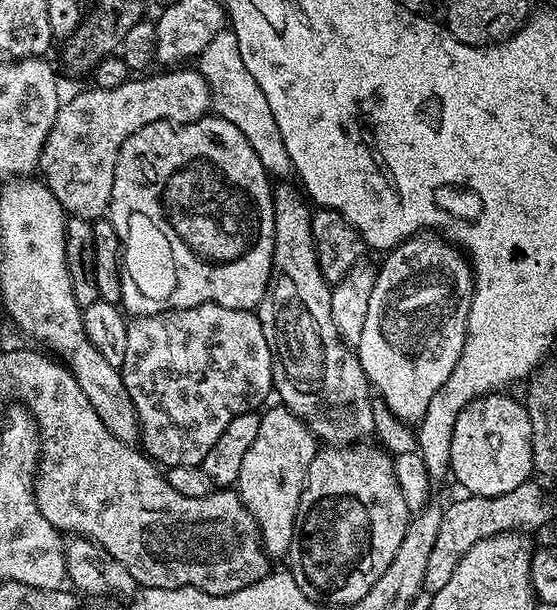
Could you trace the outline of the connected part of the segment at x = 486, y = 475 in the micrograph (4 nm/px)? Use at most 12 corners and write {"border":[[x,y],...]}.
{"border":[[484,394],[460,409],[450,473],[501,496],[533,474],[522,401]]}

